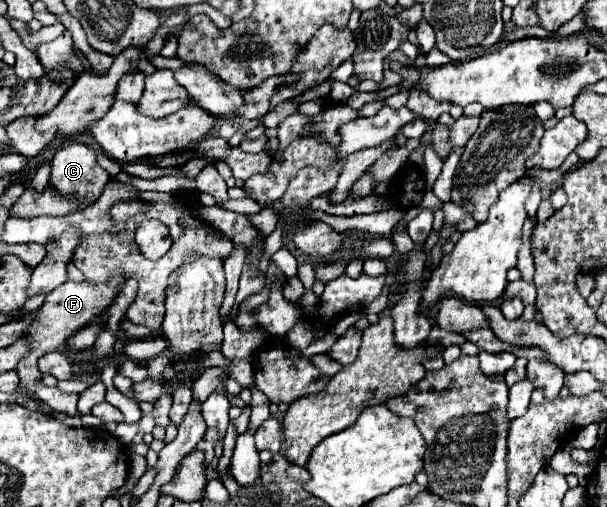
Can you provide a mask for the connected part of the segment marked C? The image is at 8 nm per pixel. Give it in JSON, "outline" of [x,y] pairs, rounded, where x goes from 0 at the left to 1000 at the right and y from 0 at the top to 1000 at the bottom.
{"outline":[[[120,278],[100,290],[84,318],[81,361],[100,381],[137,389],[133,408],[160,396],[176,357],[180,341],[163,329],[160,298],[137,278]]]}

